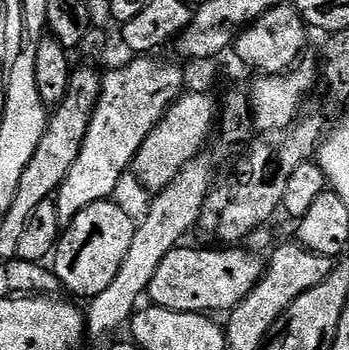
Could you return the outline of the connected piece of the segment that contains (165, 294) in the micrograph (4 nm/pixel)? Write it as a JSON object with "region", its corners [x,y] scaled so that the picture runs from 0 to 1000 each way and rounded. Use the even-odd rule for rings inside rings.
{"region":[[[513,703],[490,714],[473,731],[470,749],[436,783],[436,806],[424,826],[427,866],[447,880],[493,886],[496,891],[573,891],[582,897],[625,897],[613,891],[656,894],[659,883],[676,877],[745,806],[751,769],[756,763],[754,734],[739,734],[728,720],[702,720],[693,703],[625,703],[616,720],[602,709],[533,709]]]}

